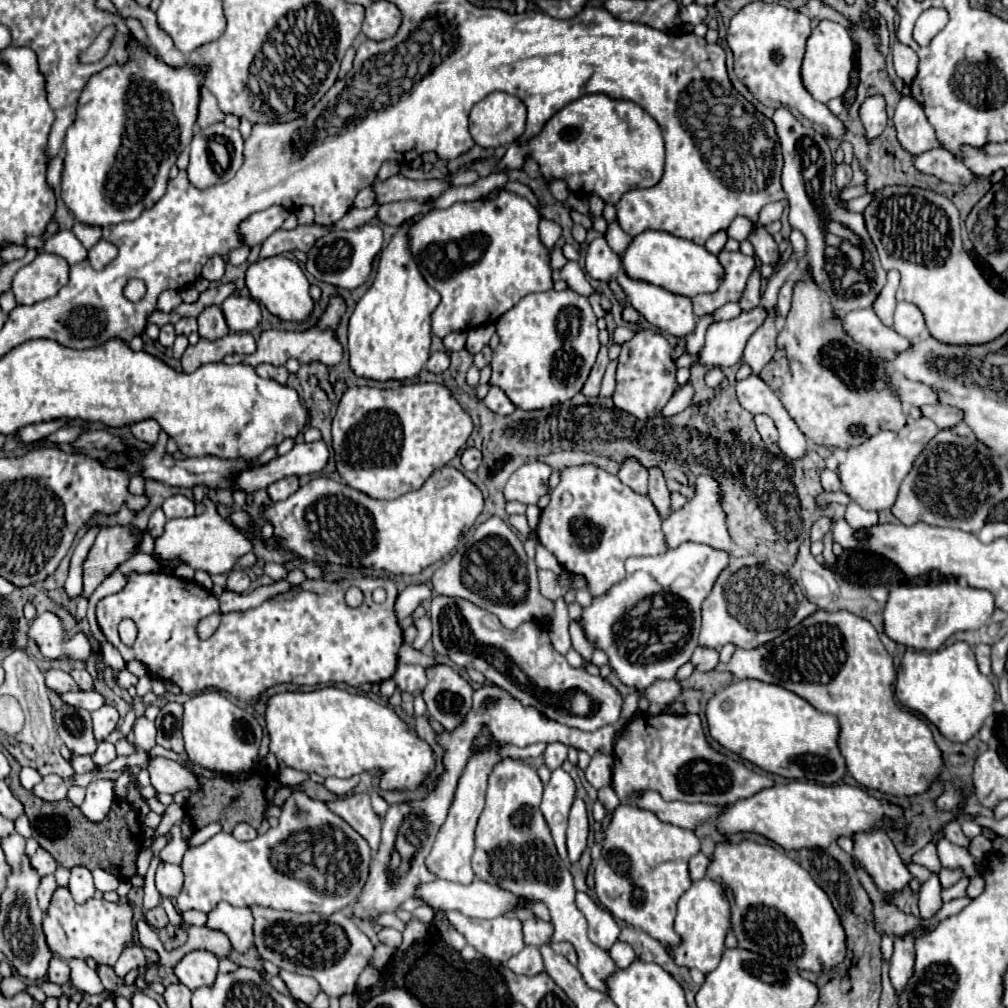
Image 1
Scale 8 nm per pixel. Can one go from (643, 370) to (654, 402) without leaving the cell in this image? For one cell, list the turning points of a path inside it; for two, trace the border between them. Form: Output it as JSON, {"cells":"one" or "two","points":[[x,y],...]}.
{"cells":"one","points":[[657,386]]}

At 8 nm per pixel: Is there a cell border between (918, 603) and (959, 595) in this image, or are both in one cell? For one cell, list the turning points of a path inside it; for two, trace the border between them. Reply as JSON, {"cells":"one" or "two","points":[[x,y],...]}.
{"cells":"one","points":[[939,600]]}

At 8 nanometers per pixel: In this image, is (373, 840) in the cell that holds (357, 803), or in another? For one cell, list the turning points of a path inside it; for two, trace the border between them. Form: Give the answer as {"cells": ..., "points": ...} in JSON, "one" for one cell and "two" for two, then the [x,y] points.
{"cells":"one","points":[[367,820]]}

